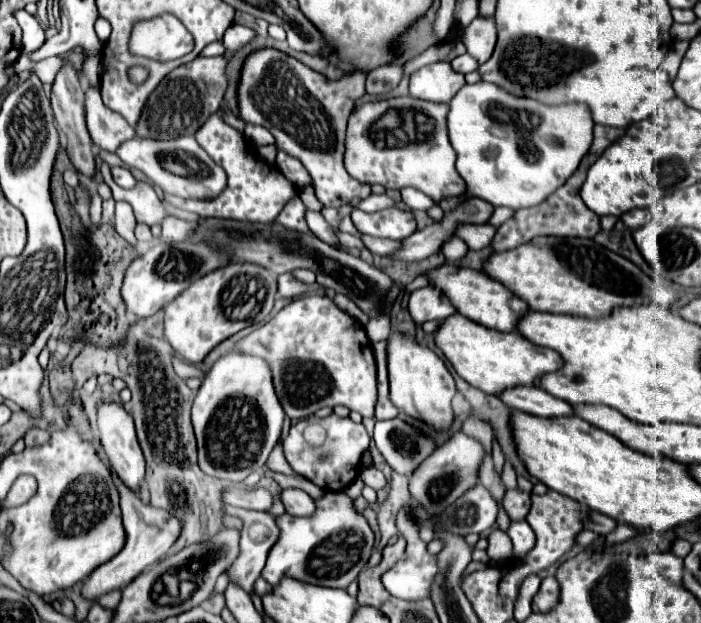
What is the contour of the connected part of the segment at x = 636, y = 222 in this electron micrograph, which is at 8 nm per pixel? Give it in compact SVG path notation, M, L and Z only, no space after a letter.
M632 210L632 212L626 212L624 216L620 216L620 220L622 220L630 230L636 230L636 228L644 226L644 224L650 220L650 214L648 214L648 210Z

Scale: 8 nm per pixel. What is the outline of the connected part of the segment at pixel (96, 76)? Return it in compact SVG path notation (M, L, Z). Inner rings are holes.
M100 56L86 58L86 62L84 62L84 74L88 78L88 84L98 84L100 82L100 72L102 72Z

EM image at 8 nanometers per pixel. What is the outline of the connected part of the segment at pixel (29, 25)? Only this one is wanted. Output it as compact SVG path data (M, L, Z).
M18 10L14 16L16 16L16 20L22 29L22 48L26 52L38 50L46 41L45 31L38 24L38 20L32 14L28 14L26 10Z

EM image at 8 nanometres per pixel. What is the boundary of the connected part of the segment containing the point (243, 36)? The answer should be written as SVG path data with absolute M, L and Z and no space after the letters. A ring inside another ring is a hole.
M230 26L226 30L222 42L227 50L240 50L246 46L246 42L252 42L256 36L254 30L248 26Z

